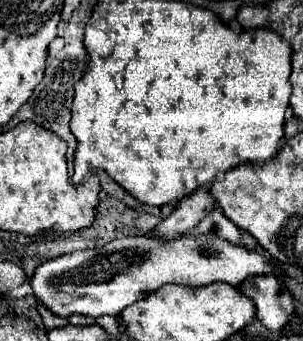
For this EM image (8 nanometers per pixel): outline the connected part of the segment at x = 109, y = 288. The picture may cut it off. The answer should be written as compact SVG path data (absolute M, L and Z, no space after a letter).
M128 236L92 250L72 252L44 262L36 268L30 284L36 298L42 300L54 314L84 314L98 318L104 314L118 316L126 306L144 298L162 284L200 286L210 282L228 282L232 286L240 286L242 280L252 274L270 272L270 262L264 256L220 238L184 236L172 244L160 244L158 240L146 236Z

